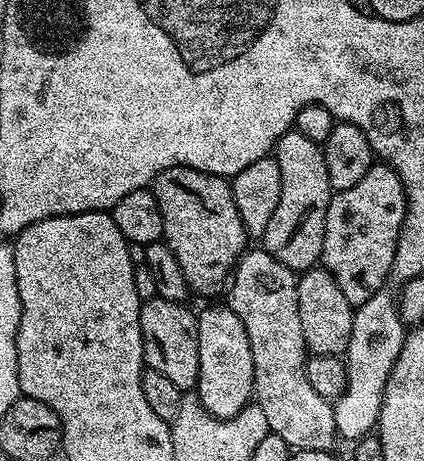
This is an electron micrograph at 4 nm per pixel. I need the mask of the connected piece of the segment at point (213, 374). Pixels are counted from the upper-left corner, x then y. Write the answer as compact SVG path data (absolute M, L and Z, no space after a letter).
M210 306L197 313L200 374L196 385L196 399L213 416L228 417L251 403L254 394L254 363L252 346L248 346L248 330L229 307Z

